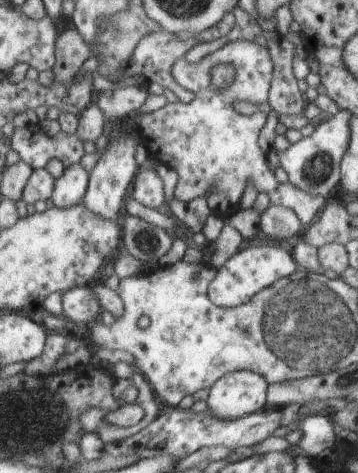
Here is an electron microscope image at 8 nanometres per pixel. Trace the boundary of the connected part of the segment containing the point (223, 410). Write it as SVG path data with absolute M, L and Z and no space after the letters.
M250 370L227 373L210 388L208 412L222 419L238 419L264 409L266 380Z

